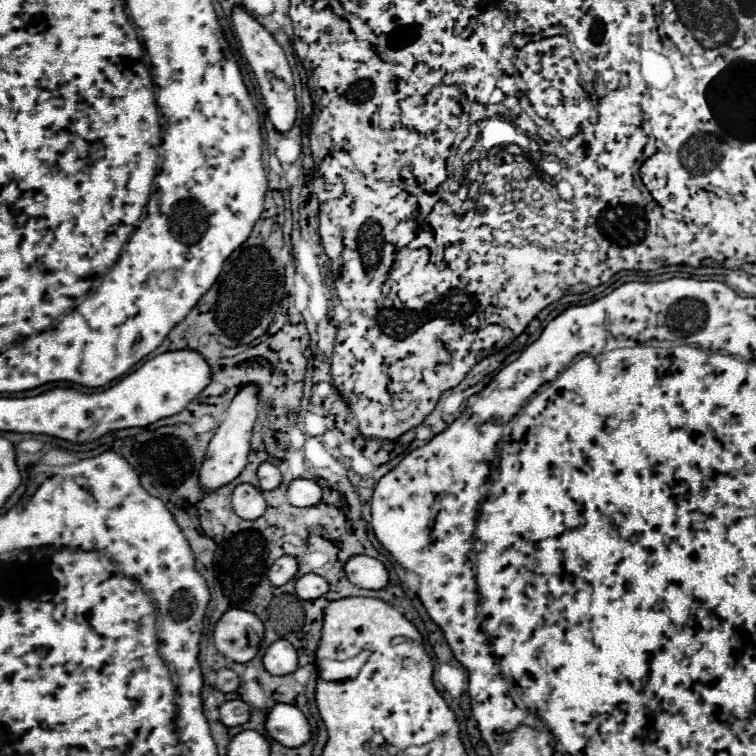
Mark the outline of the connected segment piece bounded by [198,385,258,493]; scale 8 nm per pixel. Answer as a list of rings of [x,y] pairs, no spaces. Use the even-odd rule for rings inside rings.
[[[246,385],[230,403],[230,407],[224,413],[224,419],[220,423],[220,427],[216,429],[208,451],[206,451],[206,461],[200,467],[200,487],[204,489],[204,493],[212,493],[228,483],[232,483],[246,467],[248,463],[248,453],[250,453],[250,437],[252,437],[252,425],[256,421],[258,415],[258,395],[256,395],[256,387],[254,385]]]

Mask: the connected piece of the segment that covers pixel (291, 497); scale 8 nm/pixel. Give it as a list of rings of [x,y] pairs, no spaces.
[[[294,479],[288,485],[288,501],[294,507],[312,507],[320,503],[322,489],[310,479]]]

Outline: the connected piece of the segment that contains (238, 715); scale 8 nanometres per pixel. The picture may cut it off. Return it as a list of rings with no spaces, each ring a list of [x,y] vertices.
[[[242,699],[226,701],[218,711],[220,711],[220,721],[226,727],[236,727],[236,725],[242,725],[250,719],[250,705],[244,703]]]

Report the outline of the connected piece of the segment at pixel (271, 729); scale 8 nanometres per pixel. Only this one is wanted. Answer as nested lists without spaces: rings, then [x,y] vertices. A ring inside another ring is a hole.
[[[274,705],[264,725],[268,735],[284,747],[300,747],[310,739],[310,725],[296,705]]]

